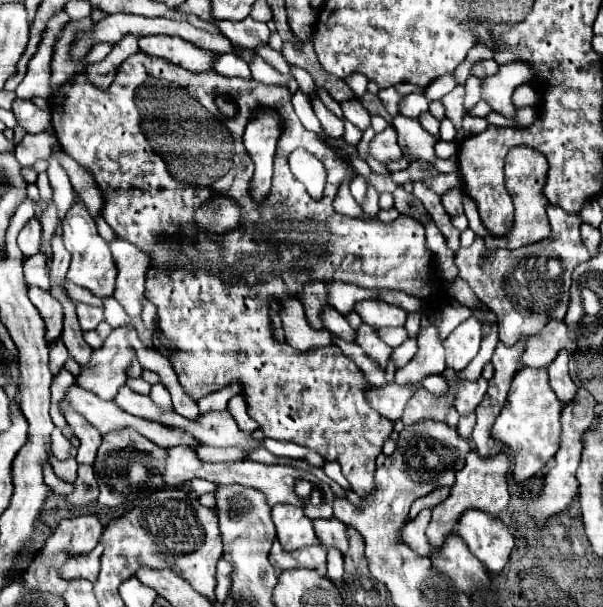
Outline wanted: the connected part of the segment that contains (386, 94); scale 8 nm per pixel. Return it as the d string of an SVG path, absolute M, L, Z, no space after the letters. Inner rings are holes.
M386 87L386 89L380 89L380 93L378 93L378 97L380 97L380 101L384 103L384 107L388 109L388 113L392 115L392 117L396 117L398 113L400 113L400 109L398 109L398 103L400 103L400 93L394 89L394 87Z

